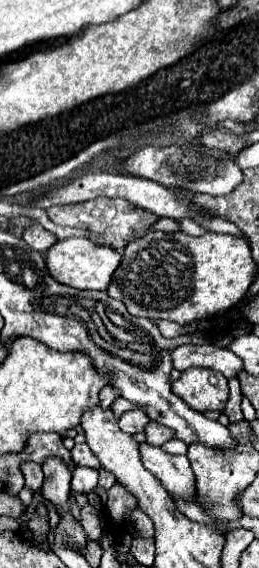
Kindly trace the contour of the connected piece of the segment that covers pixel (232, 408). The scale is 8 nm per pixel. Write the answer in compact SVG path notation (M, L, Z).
M229 378L229 390L231 390L231 394L229 394L229 402L227 402L227 406L225 406L225 414L227 414L227 418L231 420L231 422L237 422L237 420L241 420L243 418L243 414L241 414L241 388L239 388L239 380L237 378Z

